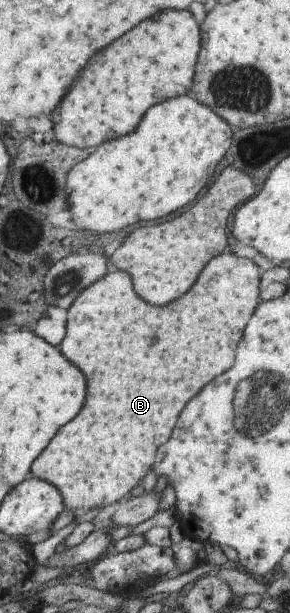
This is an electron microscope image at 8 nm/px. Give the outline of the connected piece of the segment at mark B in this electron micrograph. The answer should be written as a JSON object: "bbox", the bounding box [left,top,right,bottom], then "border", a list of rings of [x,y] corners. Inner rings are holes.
{"bbox":[31,254,259,514],"border":[[[219,254],[215,258],[211,258],[197,282],[183,294],[179,296],[177,300],[165,304],[165,306],[151,306],[147,302],[143,302],[141,298],[137,298],[137,294],[133,292],[131,288],[131,280],[129,280],[129,274],[117,269],[115,272],[109,272],[104,274],[101,278],[98,278],[95,282],[92,282],[79,292],[79,296],[73,300],[71,306],[67,308],[65,326],[67,326],[67,332],[65,332],[65,338],[63,342],[59,344],[59,352],[73,364],[81,370],[81,374],[85,376],[87,380],[87,396],[85,396],[85,402],[81,406],[81,410],[77,412],[77,416],[73,420],[69,420],[65,426],[61,426],[55,436],[49,440],[49,444],[45,446],[45,450],[35,458],[35,462],[31,464],[31,474],[37,476],[37,478],[43,478],[47,480],[49,484],[52,484],[62,494],[64,508],[73,510],[75,514],[80,514],[83,511],[89,510],[93,507],[104,507],[109,504],[117,502],[120,498],[123,498],[129,490],[132,490],[141,478],[145,476],[145,472],[151,468],[153,464],[153,454],[155,450],[169,438],[175,422],[177,422],[177,416],[181,412],[181,408],[185,406],[187,400],[191,400],[207,382],[211,382],[217,374],[221,374],[223,370],[227,370],[231,364],[233,364],[233,350],[235,350],[235,344],[237,340],[241,338],[241,332],[243,332],[243,326],[245,322],[249,320],[249,316],[253,314],[255,306],[257,306],[257,298],[259,298],[259,275],[257,274],[258,266],[253,263],[252,259],[244,259],[243,257],[231,256],[231,254]]]}

